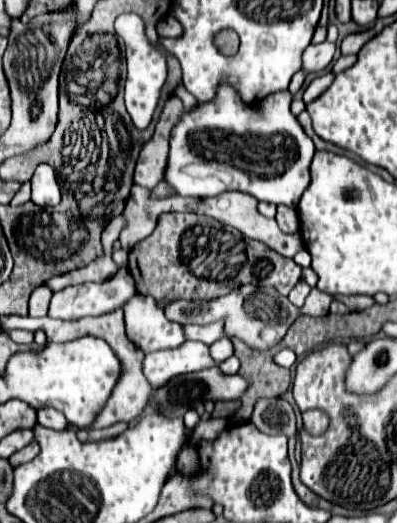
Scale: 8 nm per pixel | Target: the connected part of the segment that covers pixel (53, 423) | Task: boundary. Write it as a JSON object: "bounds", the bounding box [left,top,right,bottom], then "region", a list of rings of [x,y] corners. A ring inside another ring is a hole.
{"bounds":[38,409,70,431],"region":[[[40,409],[38,411],[38,423],[48,427],[48,429],[54,429],[54,431],[66,431],[70,425],[66,421],[66,417],[56,409]]]}

